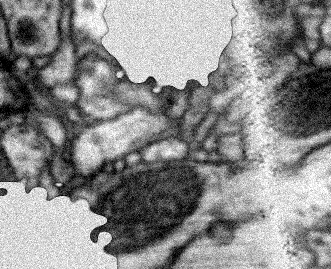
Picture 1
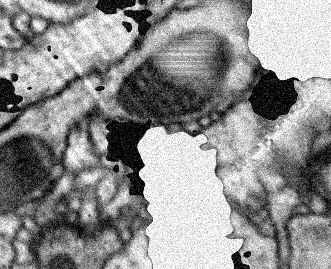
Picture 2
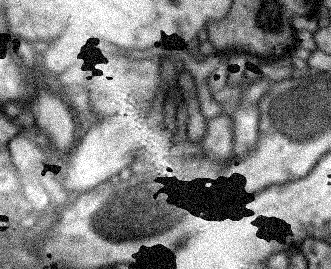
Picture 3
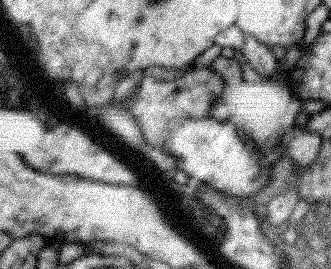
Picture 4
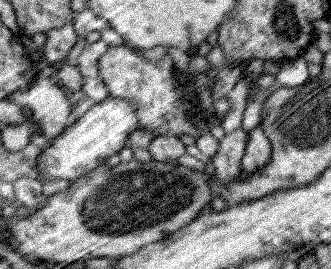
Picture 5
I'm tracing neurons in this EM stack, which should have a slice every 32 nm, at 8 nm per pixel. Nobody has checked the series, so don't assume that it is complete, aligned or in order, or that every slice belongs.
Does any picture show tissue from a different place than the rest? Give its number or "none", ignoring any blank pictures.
none

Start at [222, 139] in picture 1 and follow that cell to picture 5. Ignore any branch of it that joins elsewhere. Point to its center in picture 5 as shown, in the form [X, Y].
[227, 162]

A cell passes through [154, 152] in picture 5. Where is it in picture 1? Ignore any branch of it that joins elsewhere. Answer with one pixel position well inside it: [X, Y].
[171, 149]

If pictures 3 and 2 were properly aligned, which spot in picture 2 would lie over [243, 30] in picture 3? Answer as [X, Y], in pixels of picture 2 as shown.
[85, 251]

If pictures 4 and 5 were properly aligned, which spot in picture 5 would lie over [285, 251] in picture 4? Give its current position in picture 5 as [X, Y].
[15, 223]

